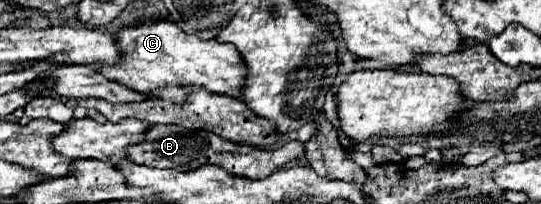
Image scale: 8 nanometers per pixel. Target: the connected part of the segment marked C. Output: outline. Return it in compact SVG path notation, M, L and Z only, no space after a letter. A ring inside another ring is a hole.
M166 19L120 27L114 37L120 61L114 65L100 65L104 69L104 77L110 81L138 93L154 93L168 101L184 101L188 91L182 91L180 87L186 85L240 97L238 85L242 85L242 73L246 73L246 69L242 69L242 57L238 57L238 51L230 43L218 43L216 39L202 41L196 35L184 33L178 25Z

